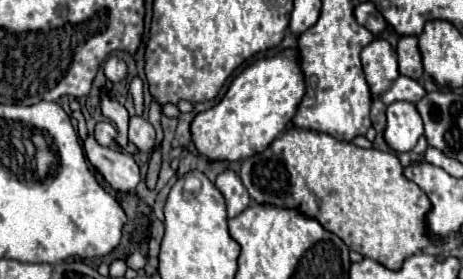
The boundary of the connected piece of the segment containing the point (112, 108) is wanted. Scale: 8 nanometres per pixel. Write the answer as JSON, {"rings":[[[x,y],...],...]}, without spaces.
{"rings":[[[102,92],[102,114],[116,124],[116,130],[118,130],[118,126],[126,126],[126,122],[128,122],[126,108],[120,106],[118,102],[110,100],[106,92]]]}

